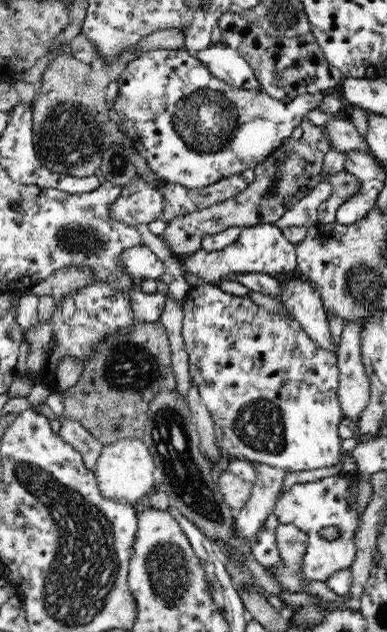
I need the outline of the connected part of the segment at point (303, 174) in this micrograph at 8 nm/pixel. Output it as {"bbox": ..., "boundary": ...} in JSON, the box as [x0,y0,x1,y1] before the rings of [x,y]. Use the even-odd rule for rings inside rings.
{"bbox":[162,115,330,251],"boundary":[[[305,115],[300,123],[303,129],[302,137],[285,139],[279,148],[254,167],[254,178],[242,193],[227,201],[182,215],[166,222],[162,235],[164,243],[175,251],[188,251],[202,248],[202,239],[206,235],[221,233],[229,227],[251,227],[265,223],[275,224],[276,221],[289,209],[292,209],[302,197],[309,194],[319,183],[323,183],[323,159],[330,150],[329,136],[324,126],[315,126]]]}

